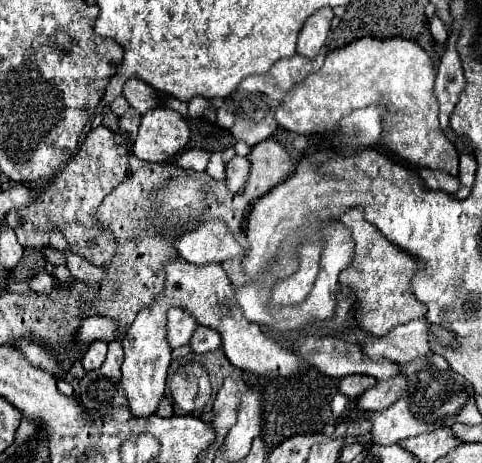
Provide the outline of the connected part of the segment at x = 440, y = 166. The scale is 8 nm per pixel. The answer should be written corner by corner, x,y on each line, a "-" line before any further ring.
359,38
329,52
321,70
307,76
287,94
275,118
285,130
311,136
333,132
339,120
357,108
387,106
391,114
383,118
383,146
419,168
435,168
429,178
427,170
421,170
423,182
433,190
455,194
459,190
459,154
439,126
439,104
433,94
435,74
431,58
413,40

